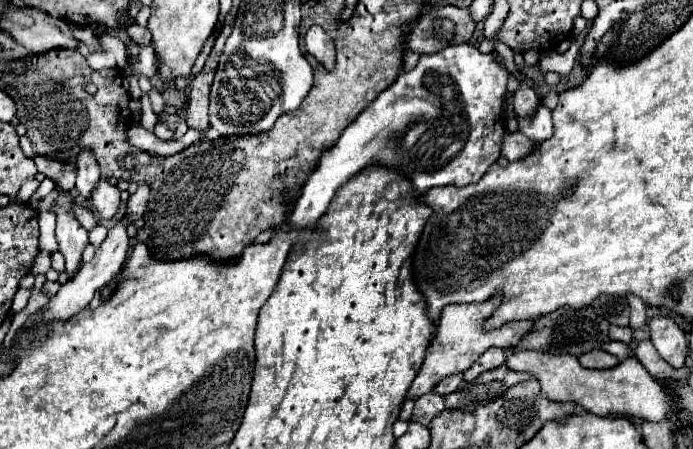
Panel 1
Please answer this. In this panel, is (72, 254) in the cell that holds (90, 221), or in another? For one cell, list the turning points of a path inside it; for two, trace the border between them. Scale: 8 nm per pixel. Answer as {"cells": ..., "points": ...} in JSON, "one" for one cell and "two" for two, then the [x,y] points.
{"cells":"two","points":[[74,197],[73,202],[71,203],[71,211],[74,213],[74,216],[78,219],[78,222],[80,222],[80,224],[86,230],[89,231]]}

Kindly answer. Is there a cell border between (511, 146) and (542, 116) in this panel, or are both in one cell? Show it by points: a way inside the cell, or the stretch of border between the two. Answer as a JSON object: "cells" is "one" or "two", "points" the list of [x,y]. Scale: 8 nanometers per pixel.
{"cells":"two","points":[[518,132],[521,132],[524,136],[527,136],[530,140],[533,140],[537,143]]}

